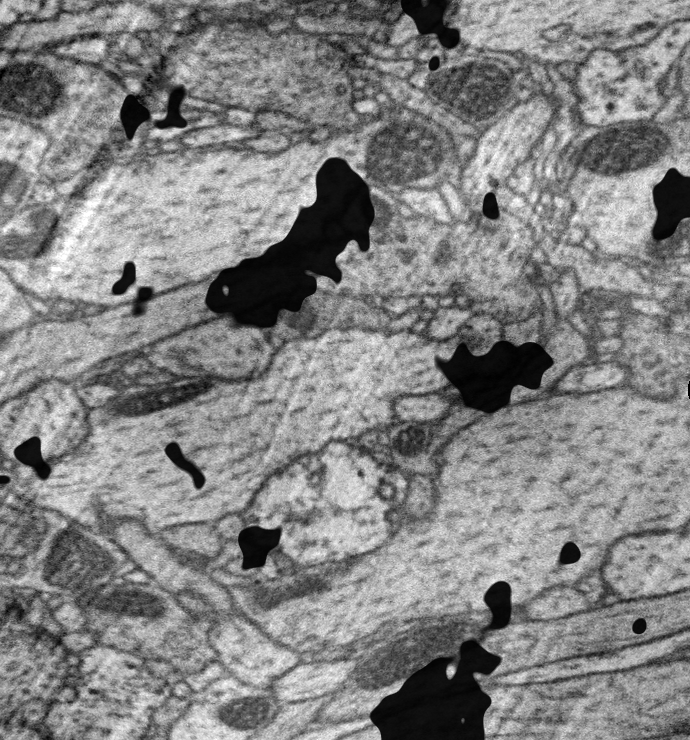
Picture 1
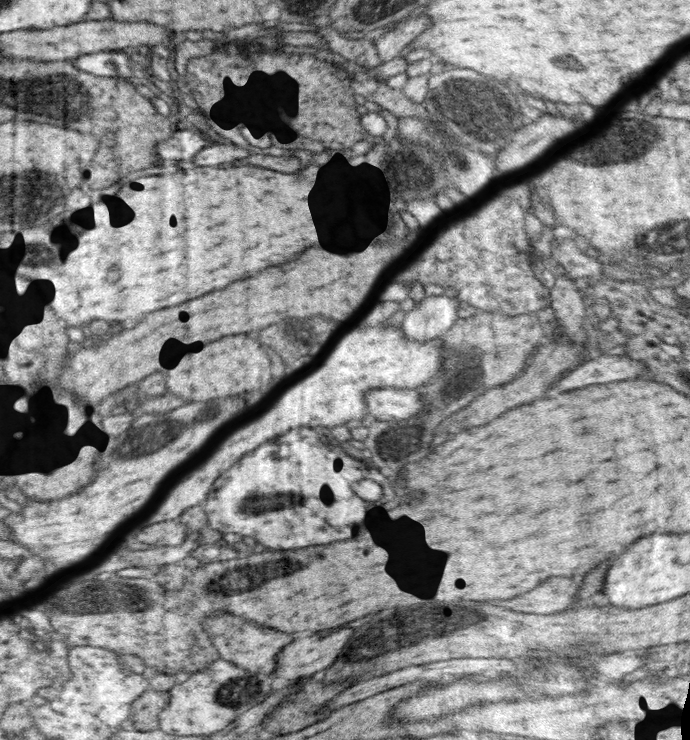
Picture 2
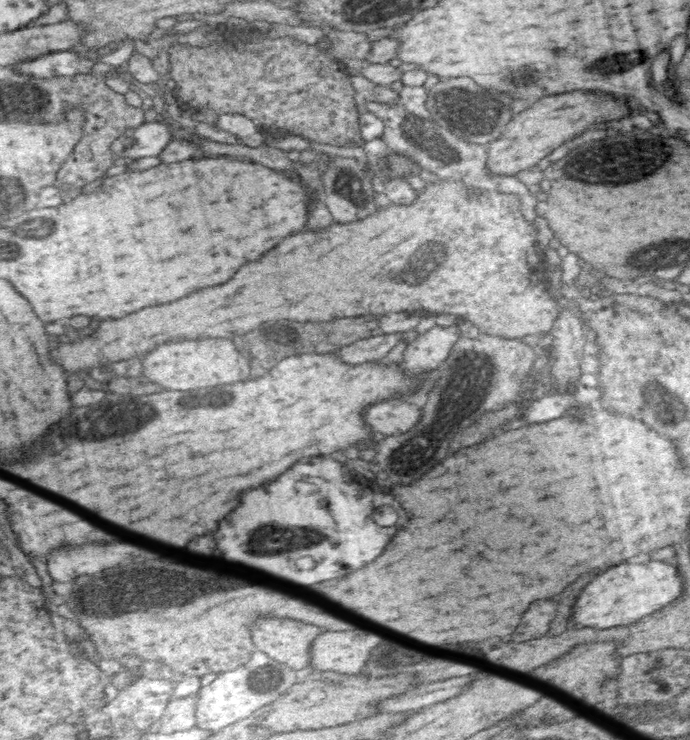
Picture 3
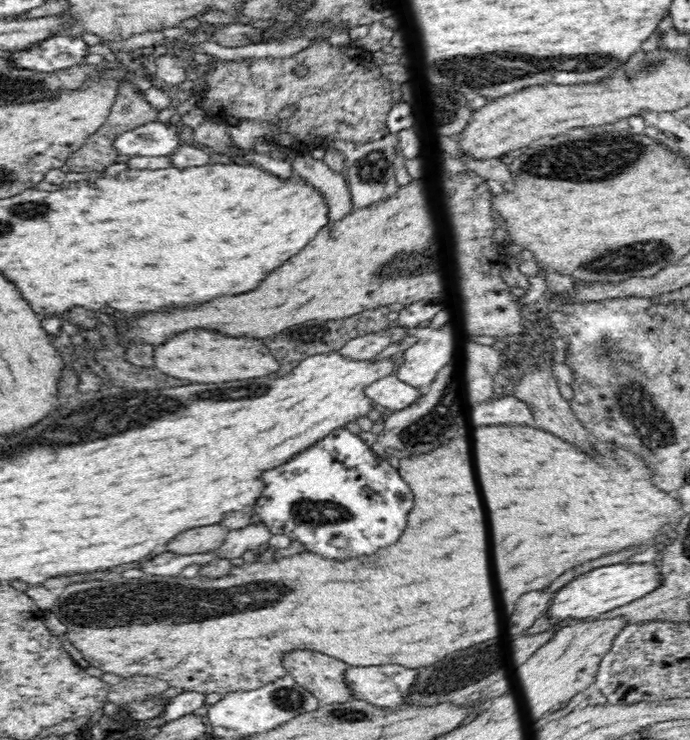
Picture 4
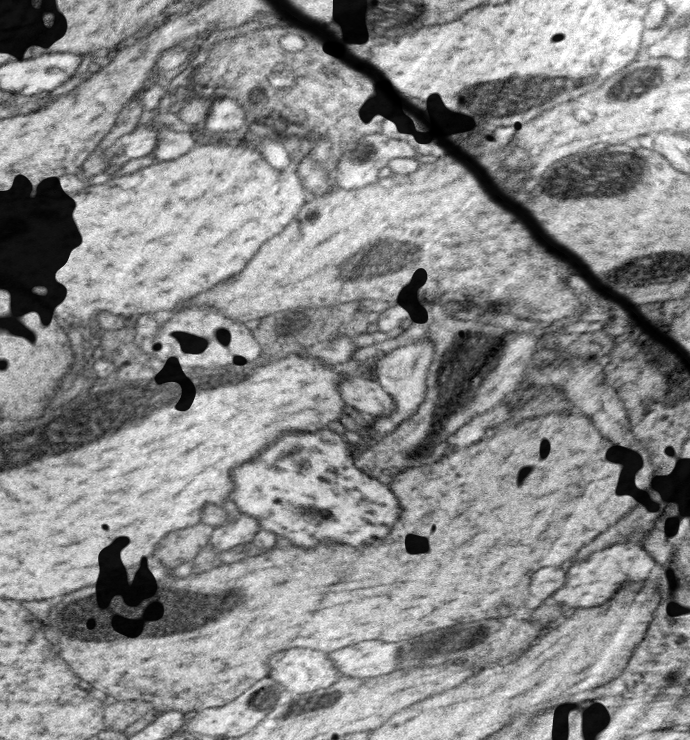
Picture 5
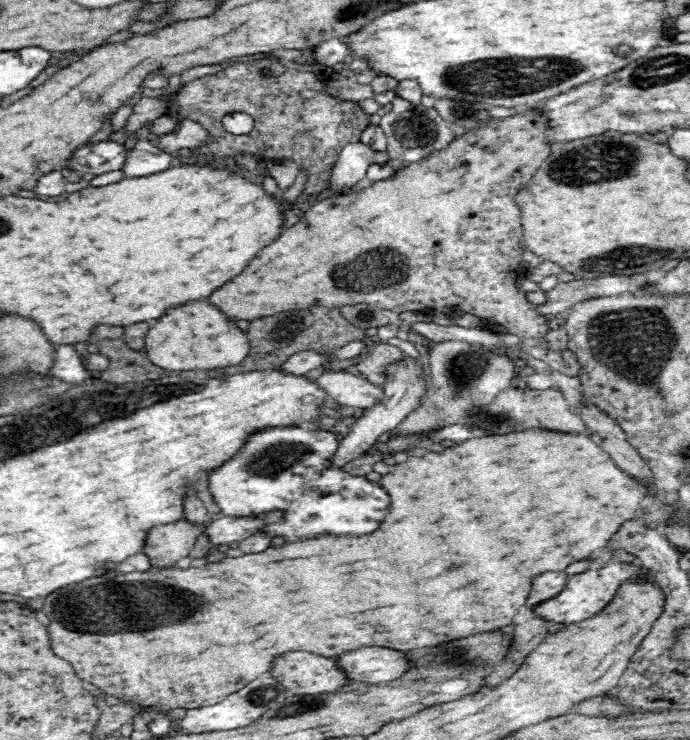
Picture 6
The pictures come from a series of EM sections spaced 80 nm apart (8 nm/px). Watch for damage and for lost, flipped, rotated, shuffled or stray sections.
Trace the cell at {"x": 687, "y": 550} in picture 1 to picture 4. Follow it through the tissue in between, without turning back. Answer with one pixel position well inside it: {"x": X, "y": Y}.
{"x": 606, "y": 588}

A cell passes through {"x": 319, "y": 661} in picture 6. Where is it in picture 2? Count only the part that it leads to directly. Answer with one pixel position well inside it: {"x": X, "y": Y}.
{"x": 254, "y": 649}

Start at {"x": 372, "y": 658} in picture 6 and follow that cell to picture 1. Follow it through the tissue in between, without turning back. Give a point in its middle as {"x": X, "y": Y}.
{"x": 311, "y": 681}

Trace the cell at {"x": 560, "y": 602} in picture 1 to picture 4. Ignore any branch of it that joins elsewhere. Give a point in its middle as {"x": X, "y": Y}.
{"x": 529, "y": 607}

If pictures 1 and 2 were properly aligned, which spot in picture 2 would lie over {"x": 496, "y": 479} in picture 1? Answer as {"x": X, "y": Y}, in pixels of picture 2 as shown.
{"x": 515, "y": 475}

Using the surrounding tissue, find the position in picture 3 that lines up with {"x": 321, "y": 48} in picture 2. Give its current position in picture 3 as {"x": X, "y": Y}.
{"x": 317, "y": 34}

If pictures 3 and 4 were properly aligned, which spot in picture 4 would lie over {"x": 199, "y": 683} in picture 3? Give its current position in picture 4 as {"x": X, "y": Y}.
{"x": 210, "y": 694}

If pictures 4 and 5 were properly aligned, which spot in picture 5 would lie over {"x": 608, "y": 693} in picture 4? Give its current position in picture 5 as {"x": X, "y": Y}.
{"x": 640, "y": 686}

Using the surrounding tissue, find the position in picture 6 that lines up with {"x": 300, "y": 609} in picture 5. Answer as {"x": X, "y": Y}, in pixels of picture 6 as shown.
{"x": 293, "y": 610}

